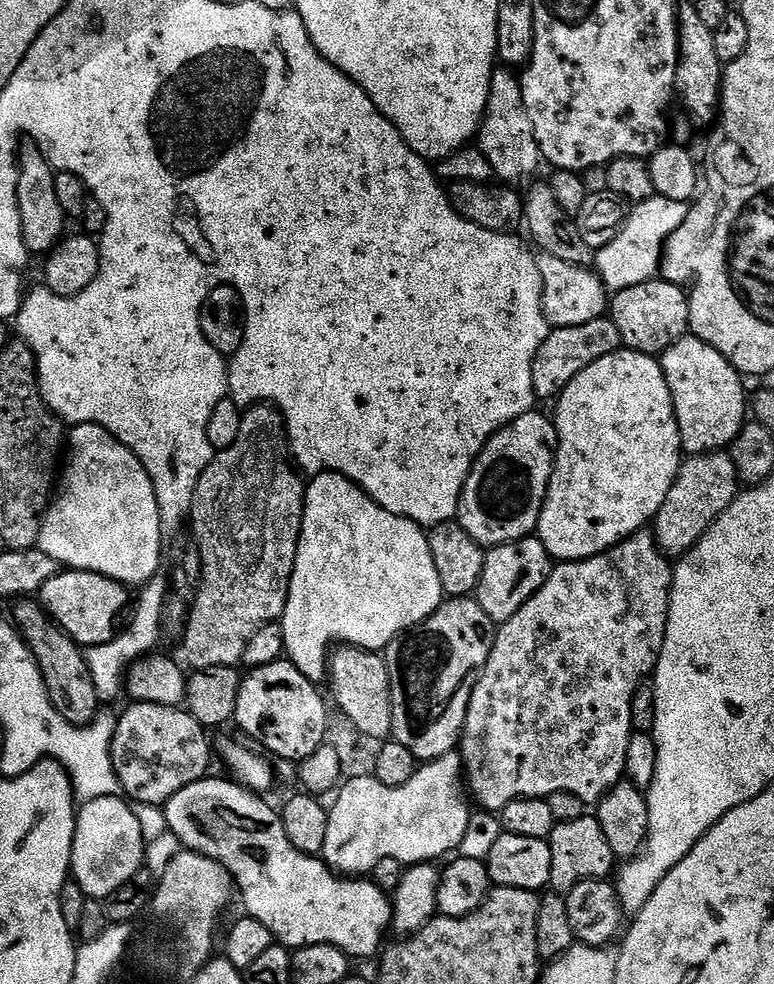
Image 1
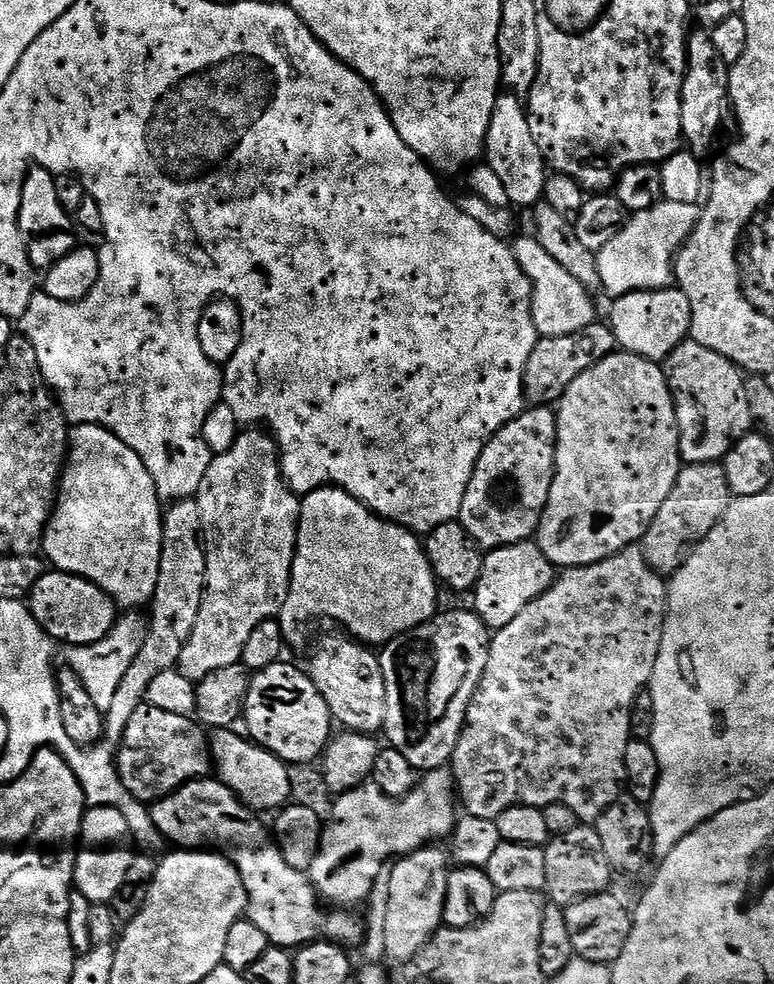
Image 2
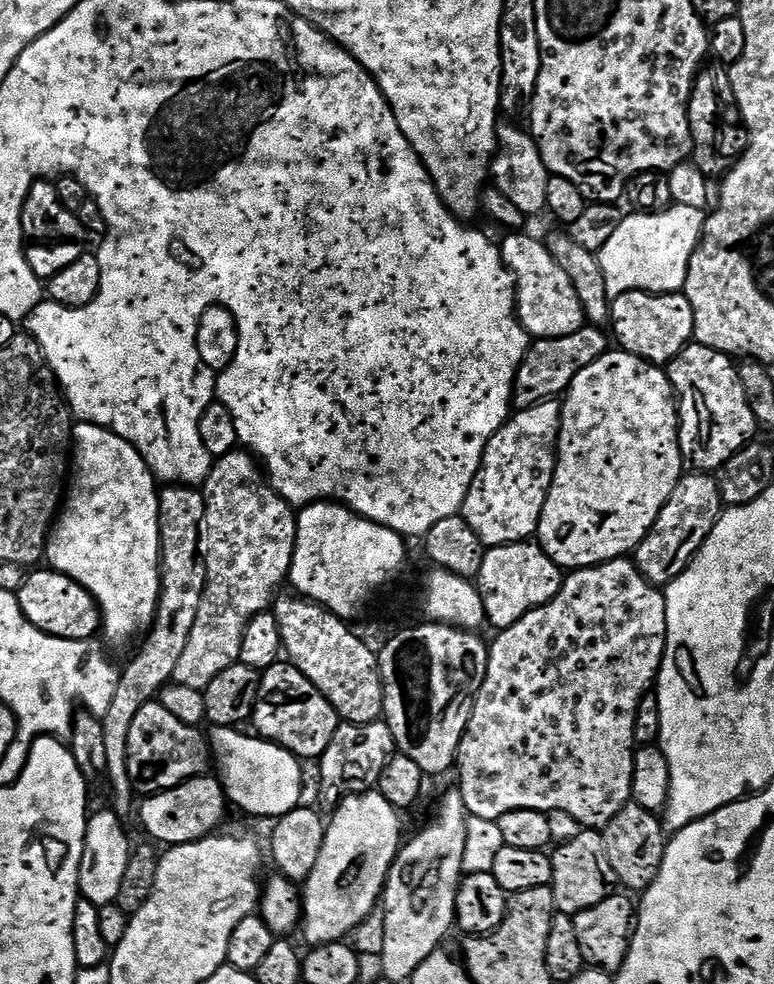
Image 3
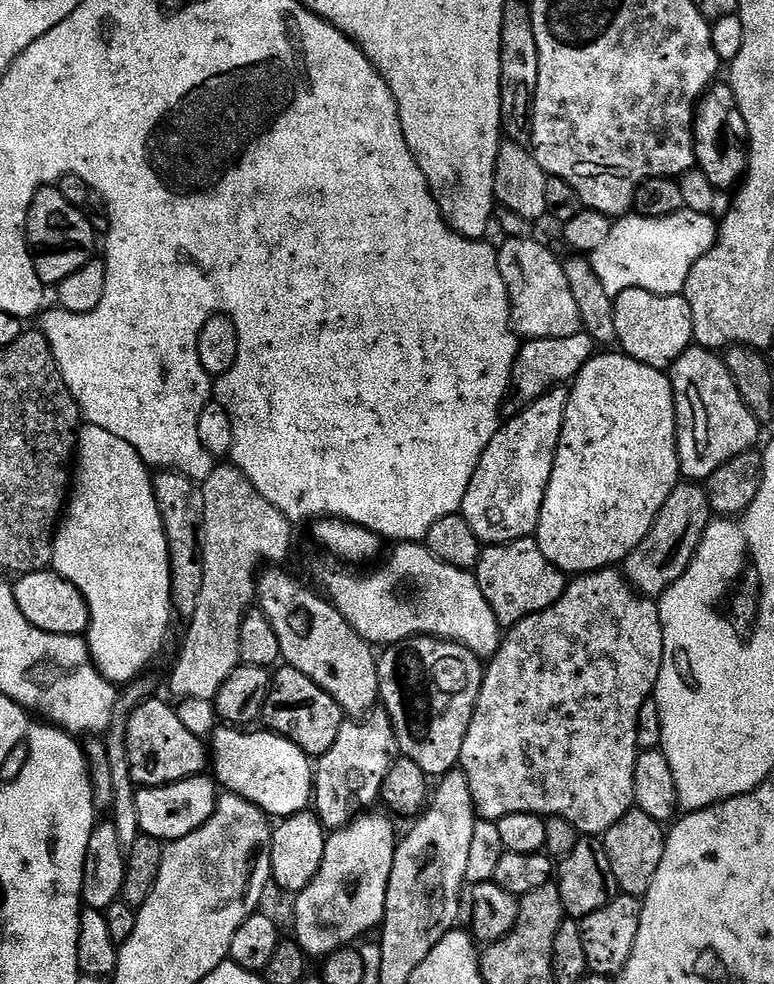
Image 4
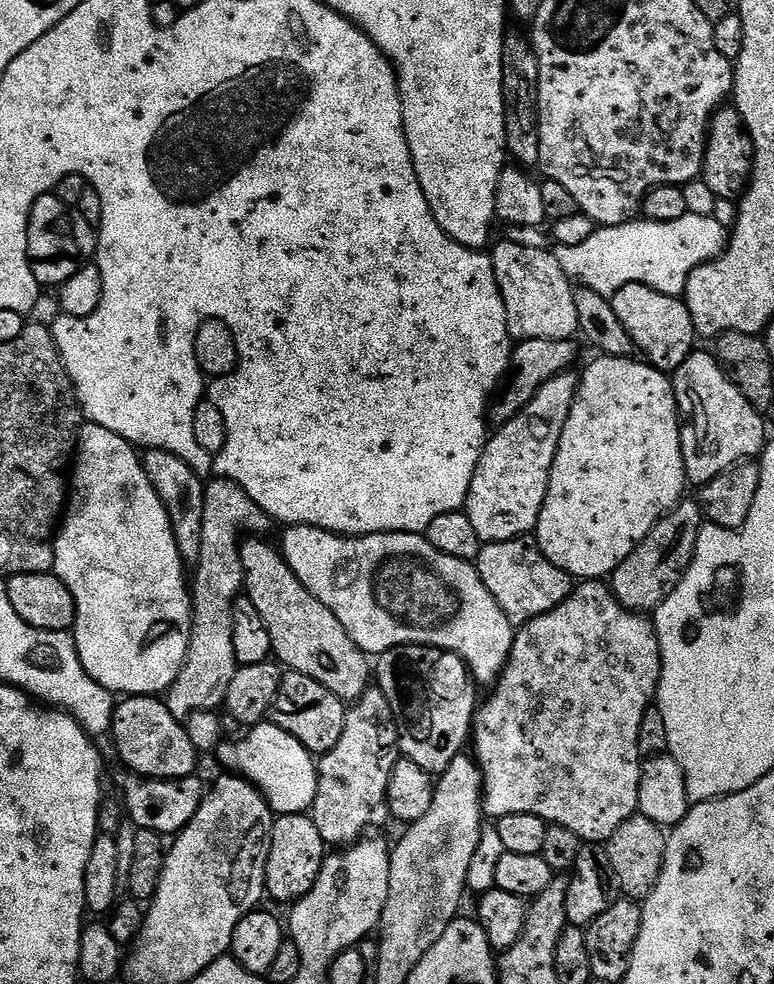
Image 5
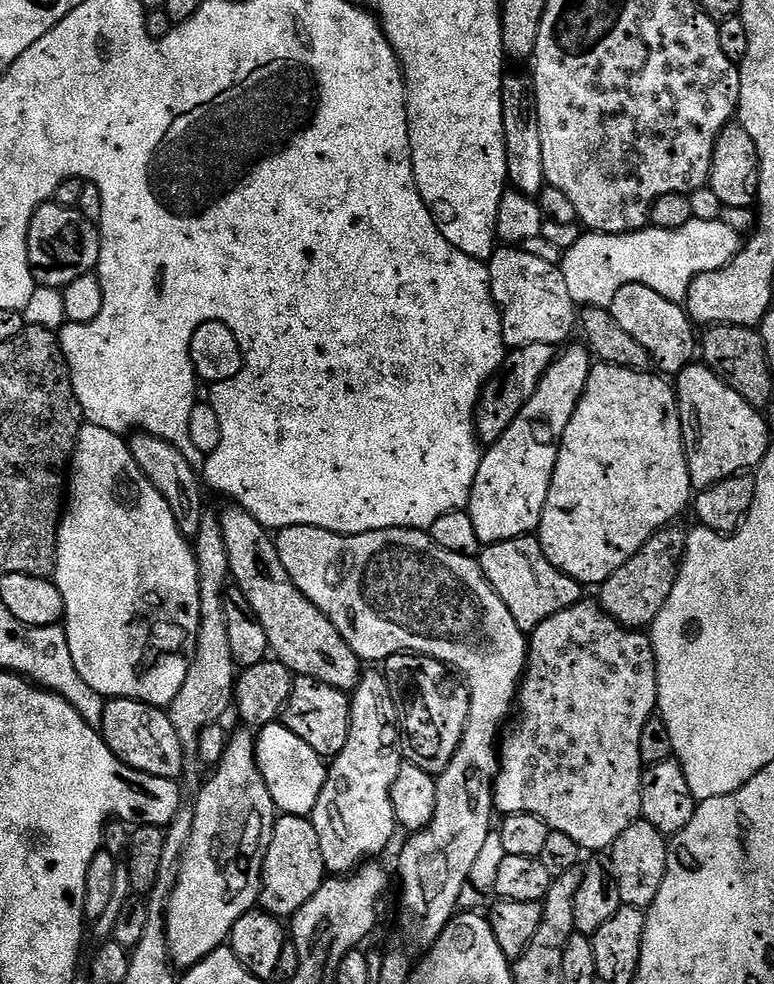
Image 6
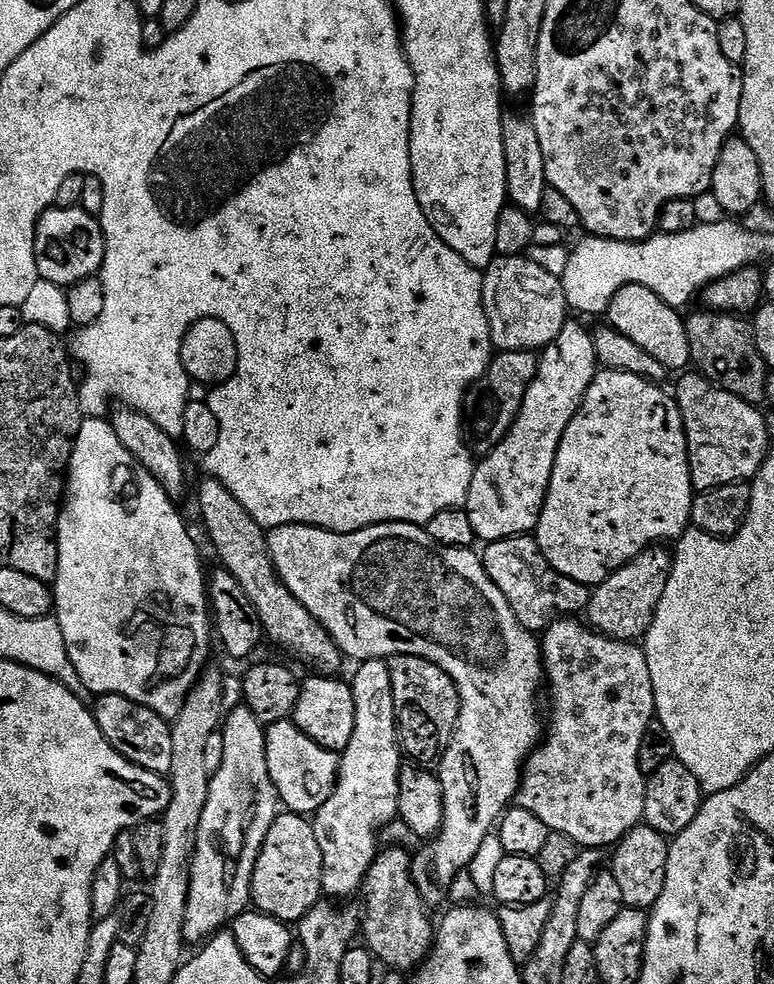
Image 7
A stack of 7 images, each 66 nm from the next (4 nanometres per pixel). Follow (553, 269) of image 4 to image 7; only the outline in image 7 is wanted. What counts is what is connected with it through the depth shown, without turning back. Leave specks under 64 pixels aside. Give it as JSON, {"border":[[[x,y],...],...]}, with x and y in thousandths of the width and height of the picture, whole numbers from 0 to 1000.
{"border":[[[642,259],[625,276],[625,318],[633,331],[637,355],[647,358],[702,356],[726,339],[736,314],[722,280],[705,278],[681,259]]]}

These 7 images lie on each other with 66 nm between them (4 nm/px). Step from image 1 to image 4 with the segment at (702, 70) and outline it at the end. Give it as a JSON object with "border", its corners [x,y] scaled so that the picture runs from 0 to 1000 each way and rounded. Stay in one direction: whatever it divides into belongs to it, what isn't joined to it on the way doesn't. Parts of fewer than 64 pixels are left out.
{"border":[[[926,83],[911,93],[899,111],[899,171],[926,193],[950,192],[966,178],[966,161],[969,143],[964,120],[959,120],[959,112],[953,108],[953,100],[948,100],[944,84]]]}

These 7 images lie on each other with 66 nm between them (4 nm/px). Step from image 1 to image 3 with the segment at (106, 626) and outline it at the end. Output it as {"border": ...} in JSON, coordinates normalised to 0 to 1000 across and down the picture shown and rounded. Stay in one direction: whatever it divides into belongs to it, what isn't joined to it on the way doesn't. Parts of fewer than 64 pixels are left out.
{"border":[[[41,579],[32,584],[31,593],[21,603],[23,612],[28,616],[28,624],[34,624],[34,628],[44,632],[44,636],[49,636],[49,640],[70,648],[120,649],[132,638],[129,618],[120,606],[85,583],[66,579],[47,580],[52,579]]]}

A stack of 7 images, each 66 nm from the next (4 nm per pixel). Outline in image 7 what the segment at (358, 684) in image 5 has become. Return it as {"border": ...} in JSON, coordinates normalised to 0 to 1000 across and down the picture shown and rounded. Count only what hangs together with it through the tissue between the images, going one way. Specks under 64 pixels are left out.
{"border":[[[264,486],[258,497],[251,502],[251,508],[258,512],[257,532],[264,532],[269,540],[269,549],[279,560],[283,576],[302,583],[307,596],[318,600],[318,608],[328,612],[328,620],[333,620],[333,628],[341,637],[342,647],[353,650],[362,659],[379,663],[388,671],[394,671],[403,678],[404,684],[415,687],[434,687],[438,679],[447,675],[447,668],[432,652],[429,644],[421,641],[408,629],[362,589],[351,564],[346,561],[346,547],[342,538],[337,537],[323,522],[318,522],[318,514],[287,494],[287,490]]]}

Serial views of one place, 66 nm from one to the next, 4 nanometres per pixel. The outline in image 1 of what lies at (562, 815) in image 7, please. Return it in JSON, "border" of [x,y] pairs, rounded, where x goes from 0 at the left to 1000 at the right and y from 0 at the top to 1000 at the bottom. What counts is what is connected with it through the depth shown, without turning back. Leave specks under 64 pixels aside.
{"border":[[[828,539],[818,545],[810,545],[802,553],[795,553],[784,561],[764,565],[756,569],[735,569],[714,576],[704,591],[693,603],[659,628],[645,635],[633,669],[612,697],[607,717],[602,722],[599,742],[594,746],[592,767],[599,778],[602,801],[609,812],[615,813],[624,824],[643,827],[660,813],[707,811],[711,807],[730,805],[742,807],[756,819],[769,819],[784,810],[787,803],[807,792],[809,758],[817,748],[817,710],[824,697],[833,694],[846,684],[848,674],[855,665],[855,657],[860,648],[863,621],[868,607],[868,583],[871,577],[864,566],[850,555],[846,544],[841,540]]]}

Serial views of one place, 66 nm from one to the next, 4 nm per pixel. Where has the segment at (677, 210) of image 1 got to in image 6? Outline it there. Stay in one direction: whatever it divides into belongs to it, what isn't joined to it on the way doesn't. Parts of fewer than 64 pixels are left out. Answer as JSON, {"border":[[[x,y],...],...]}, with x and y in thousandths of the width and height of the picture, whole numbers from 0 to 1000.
{"border":[[[935,222],[922,226],[894,223],[886,226],[886,230],[876,230],[876,234],[855,234],[839,230],[819,236],[806,236],[802,240],[756,235],[747,242],[747,246],[742,246],[742,250],[727,257],[726,267],[722,269],[724,277],[731,283],[731,295],[736,295],[736,303],[745,311],[762,313],[789,314],[793,299],[798,299],[805,289],[840,291],[840,295],[850,295],[855,303],[866,303],[875,307],[888,306],[891,287],[897,287],[902,278],[928,274],[951,260],[959,240],[955,240],[938,225]]]}

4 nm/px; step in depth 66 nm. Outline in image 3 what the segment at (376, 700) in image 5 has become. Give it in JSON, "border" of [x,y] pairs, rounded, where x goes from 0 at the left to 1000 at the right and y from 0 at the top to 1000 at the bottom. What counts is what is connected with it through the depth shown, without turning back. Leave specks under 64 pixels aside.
{"border":[[[495,731],[477,736],[451,736],[442,734],[426,750],[426,758],[413,768],[413,809],[425,819],[433,819],[446,809],[457,809],[484,802],[491,796],[491,788],[499,774],[513,763],[504,738]]]}

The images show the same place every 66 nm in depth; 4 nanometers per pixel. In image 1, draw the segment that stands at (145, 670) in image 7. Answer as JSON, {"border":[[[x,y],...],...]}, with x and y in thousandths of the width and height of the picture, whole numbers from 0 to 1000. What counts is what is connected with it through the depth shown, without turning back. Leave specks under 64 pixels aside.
{"border":[[[99,431],[87,440],[85,467],[87,463],[88,473],[85,473],[84,476],[81,473],[80,487],[75,492],[76,499],[79,496],[83,501],[80,501],[79,504],[76,501],[76,503],[63,511],[62,519],[57,521],[57,529],[52,536],[52,552],[49,556],[59,563],[65,563],[65,567],[70,567],[84,578],[132,583],[137,587],[150,589],[154,593],[161,596],[172,596],[171,593],[176,593],[174,596],[185,596],[190,593],[193,589],[198,589],[208,580],[207,552],[209,552],[207,523],[204,522],[204,506],[199,502],[199,494],[194,490],[194,482],[189,482],[183,470],[178,470],[176,462],[173,462],[151,443],[142,442],[132,433],[127,433],[125,431]]]}

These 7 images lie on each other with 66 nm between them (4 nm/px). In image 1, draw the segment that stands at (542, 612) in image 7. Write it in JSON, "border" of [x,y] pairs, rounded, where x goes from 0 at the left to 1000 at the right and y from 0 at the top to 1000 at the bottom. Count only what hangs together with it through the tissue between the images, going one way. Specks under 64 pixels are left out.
{"border":[[[691,544],[632,556],[625,563],[623,587],[615,597],[612,609],[620,613],[623,620],[628,620],[640,635],[649,635],[664,628],[674,616],[680,616],[687,605],[707,591],[714,576],[716,570],[708,564],[705,555]]]}

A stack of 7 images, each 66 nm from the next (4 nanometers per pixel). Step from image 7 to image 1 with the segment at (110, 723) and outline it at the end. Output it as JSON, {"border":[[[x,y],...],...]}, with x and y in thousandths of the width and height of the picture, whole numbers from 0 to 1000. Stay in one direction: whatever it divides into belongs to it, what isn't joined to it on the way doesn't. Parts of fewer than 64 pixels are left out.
{"border":[[[167,714],[160,725],[154,725],[151,741],[145,752],[145,774],[155,804],[167,814],[176,817],[213,818],[230,803],[267,790],[274,772],[276,773],[276,756],[271,751],[270,741],[264,740],[236,718],[221,720],[208,715]]]}

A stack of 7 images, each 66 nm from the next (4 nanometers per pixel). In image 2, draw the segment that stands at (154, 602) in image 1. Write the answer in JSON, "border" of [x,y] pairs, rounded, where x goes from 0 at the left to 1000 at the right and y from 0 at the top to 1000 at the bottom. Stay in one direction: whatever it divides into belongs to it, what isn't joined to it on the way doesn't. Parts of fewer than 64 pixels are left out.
{"border":[[[165,620],[151,629],[145,643],[120,654],[99,654],[89,658],[87,678],[101,685],[101,689],[116,701],[116,707],[128,720],[137,722],[147,710],[147,701],[152,701],[158,689],[163,689],[163,681],[168,681],[168,673],[178,669],[178,661],[183,661],[183,652],[189,652],[191,643],[191,626],[176,620]]]}

